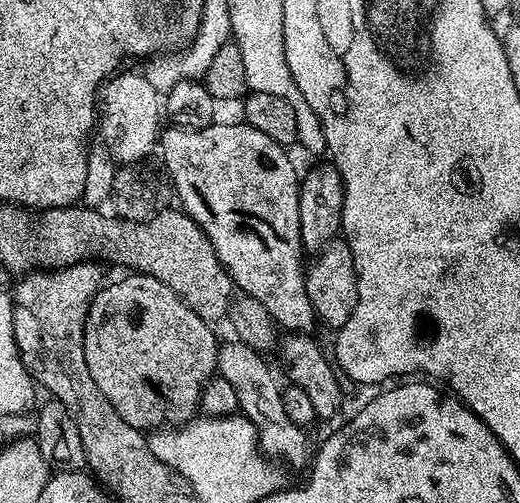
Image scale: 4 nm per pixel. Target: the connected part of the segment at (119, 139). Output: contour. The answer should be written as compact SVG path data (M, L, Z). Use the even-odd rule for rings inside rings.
M118 72L109 80L104 82L99 93L99 133L109 148L112 150L113 160L117 163L129 165L137 157L137 149L156 150L159 145L159 134L163 125L160 125L161 117L163 121L162 105L163 101L147 82L142 72L121 73ZM113 93L121 97L125 105L113 105Z

